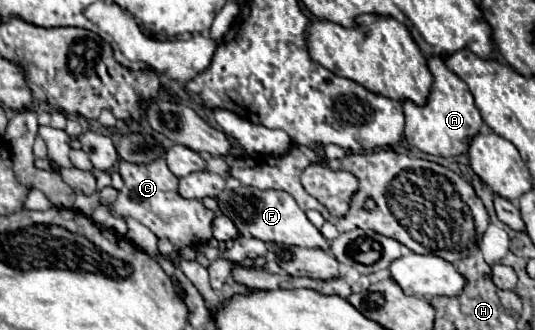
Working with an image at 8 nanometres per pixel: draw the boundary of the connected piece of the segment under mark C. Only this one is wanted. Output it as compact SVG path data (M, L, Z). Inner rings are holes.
M162 157L146 165L136 165L120 159L120 175L124 179L124 189L118 193L116 203L112 203L112 213L116 217L132 217L146 225L156 237L168 237L176 249L184 245L198 245L212 237L210 225L214 213L208 211L198 199L184 199L178 193L178 177L170 173Z

